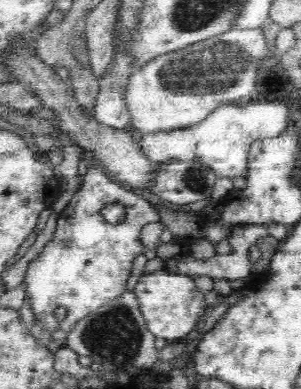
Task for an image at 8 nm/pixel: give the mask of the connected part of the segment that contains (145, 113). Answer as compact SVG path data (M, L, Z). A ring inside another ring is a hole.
M260 27L230 28L216 37L185 46L184 49L150 60L132 72L124 100L134 134L185 129L202 122L218 104L250 96L256 86L258 60L268 52Z

